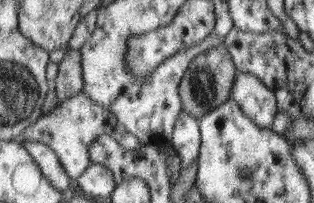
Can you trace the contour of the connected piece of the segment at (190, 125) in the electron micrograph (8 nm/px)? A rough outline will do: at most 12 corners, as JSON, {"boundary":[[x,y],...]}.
{"boundary":[[180,113],[170,144],[182,169],[199,157],[199,121]]}

